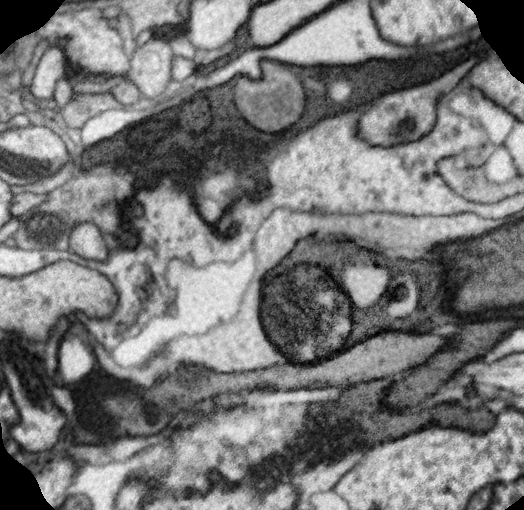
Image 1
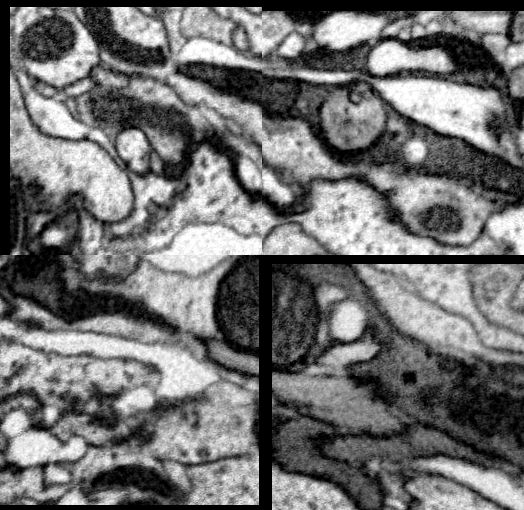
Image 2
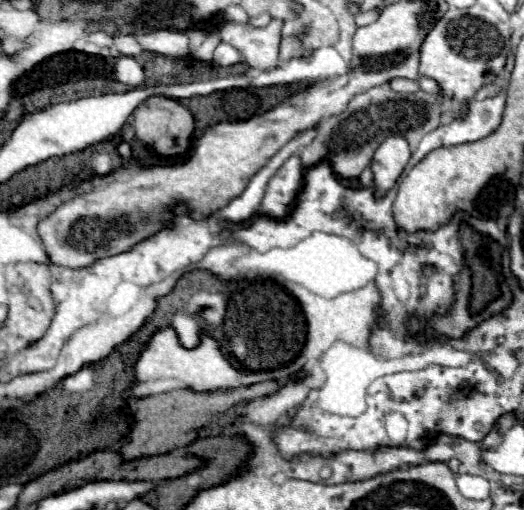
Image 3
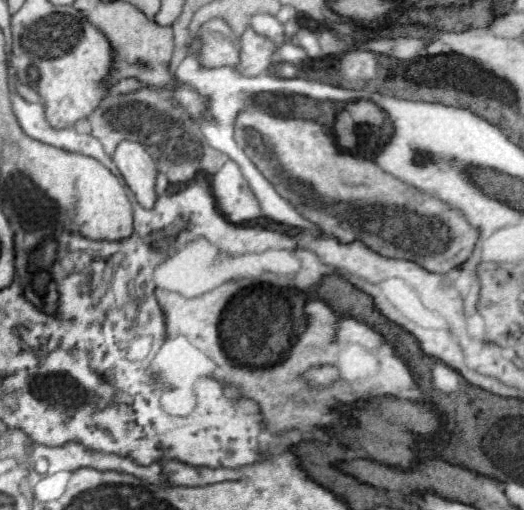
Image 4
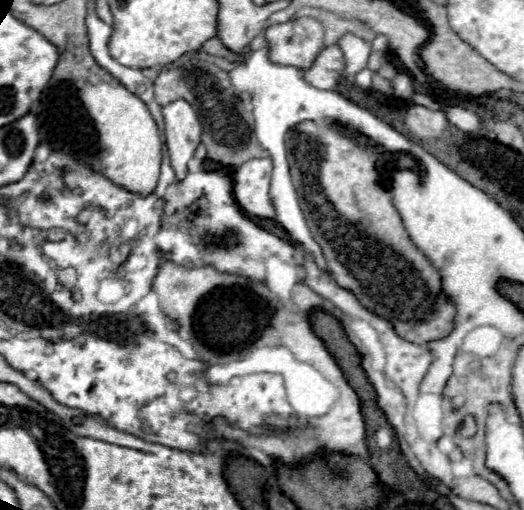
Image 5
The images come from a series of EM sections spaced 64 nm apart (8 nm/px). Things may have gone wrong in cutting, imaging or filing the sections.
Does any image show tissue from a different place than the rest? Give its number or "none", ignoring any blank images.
none

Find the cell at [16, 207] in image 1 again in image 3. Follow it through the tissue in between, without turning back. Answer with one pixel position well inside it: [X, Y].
[406, 86]

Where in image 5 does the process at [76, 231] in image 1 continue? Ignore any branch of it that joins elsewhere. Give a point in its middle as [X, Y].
[183, 136]

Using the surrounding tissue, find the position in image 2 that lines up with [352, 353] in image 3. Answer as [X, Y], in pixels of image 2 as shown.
[172, 335]

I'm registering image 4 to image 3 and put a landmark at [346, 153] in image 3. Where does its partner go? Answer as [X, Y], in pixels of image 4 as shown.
[177, 153]

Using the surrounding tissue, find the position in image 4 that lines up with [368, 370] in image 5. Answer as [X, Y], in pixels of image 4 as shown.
[405, 318]

